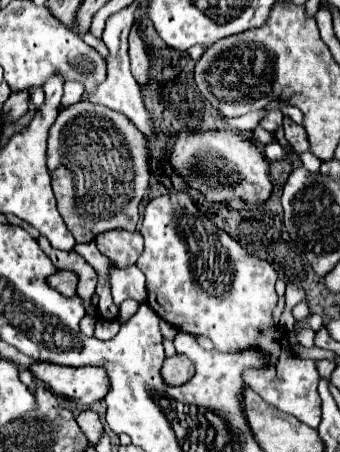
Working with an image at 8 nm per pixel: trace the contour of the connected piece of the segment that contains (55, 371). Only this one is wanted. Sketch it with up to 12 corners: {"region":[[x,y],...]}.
{"region":[[32,364],[54,394],[90,406],[108,394],[100,366]]}

